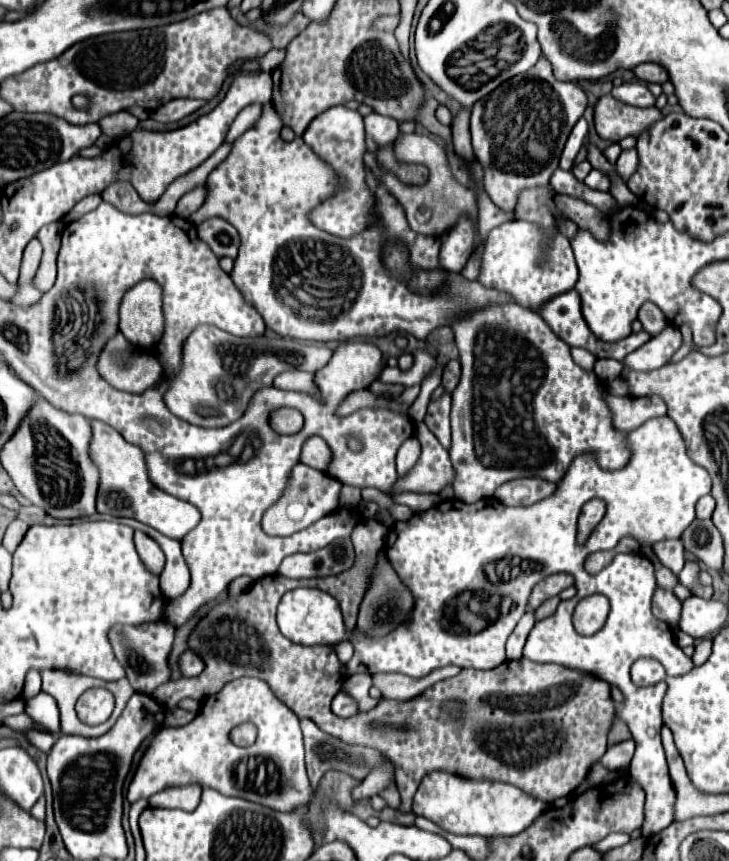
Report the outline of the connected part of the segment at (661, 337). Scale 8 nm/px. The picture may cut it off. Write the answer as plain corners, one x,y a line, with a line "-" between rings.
667,326
661,334
653,336
645,346
637,348
633,354
625,356
623,364
629,370
639,370
639,372
651,372
667,362
671,362
671,356
679,350
681,346
681,332
677,328

